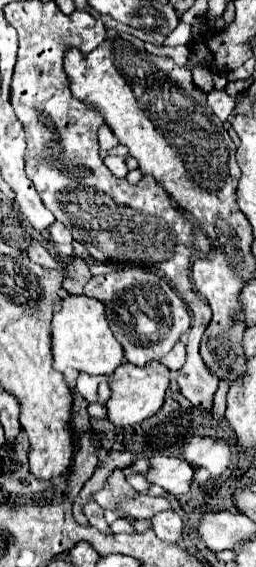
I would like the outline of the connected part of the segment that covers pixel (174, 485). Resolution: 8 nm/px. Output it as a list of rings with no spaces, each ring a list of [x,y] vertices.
[[[154,455],[152,467],[146,473],[146,479],[154,485],[164,487],[172,495],[184,495],[190,489],[190,481],[194,477],[194,469],[178,457]]]

